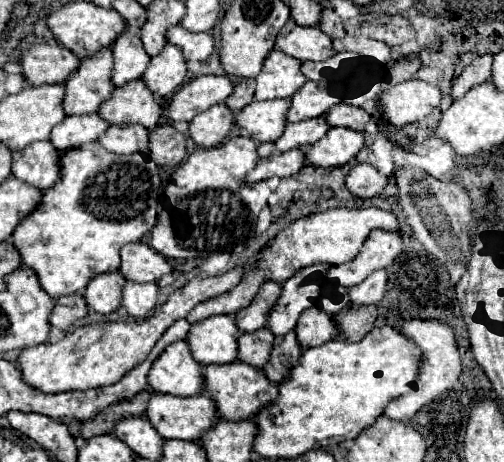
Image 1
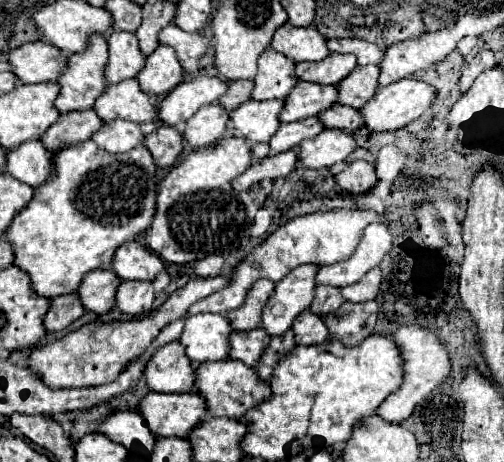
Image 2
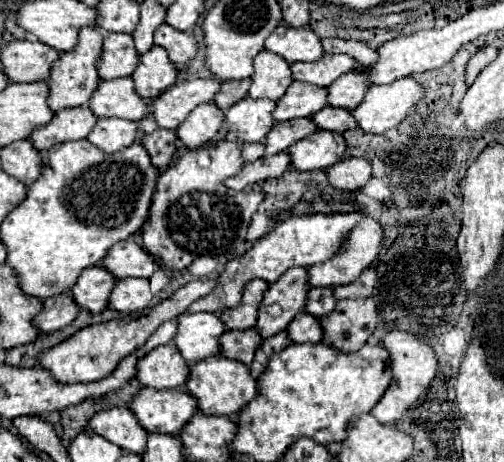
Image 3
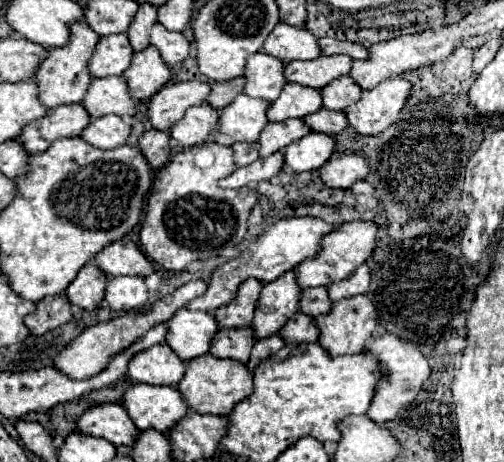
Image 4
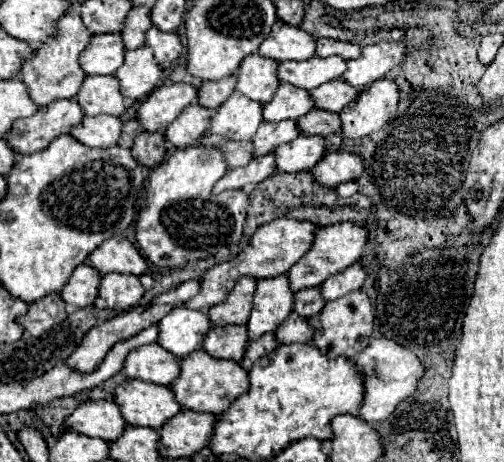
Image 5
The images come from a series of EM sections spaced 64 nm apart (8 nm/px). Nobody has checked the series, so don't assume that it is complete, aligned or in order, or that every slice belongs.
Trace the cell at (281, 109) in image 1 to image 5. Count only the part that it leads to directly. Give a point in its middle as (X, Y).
(238, 120)

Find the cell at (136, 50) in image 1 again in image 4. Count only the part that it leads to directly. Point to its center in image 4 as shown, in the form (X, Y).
(113, 54)

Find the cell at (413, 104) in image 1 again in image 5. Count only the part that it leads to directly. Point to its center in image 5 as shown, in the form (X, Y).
(378, 105)

